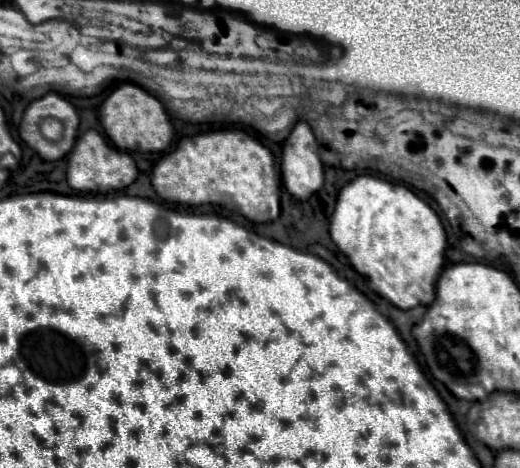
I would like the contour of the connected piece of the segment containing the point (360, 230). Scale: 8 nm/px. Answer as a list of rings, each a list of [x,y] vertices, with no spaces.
[[[359,175],[341,189],[329,233],[357,273],[369,279],[369,287],[395,307],[413,309],[435,299],[435,281],[445,257],[445,229],[437,213],[405,185]]]

